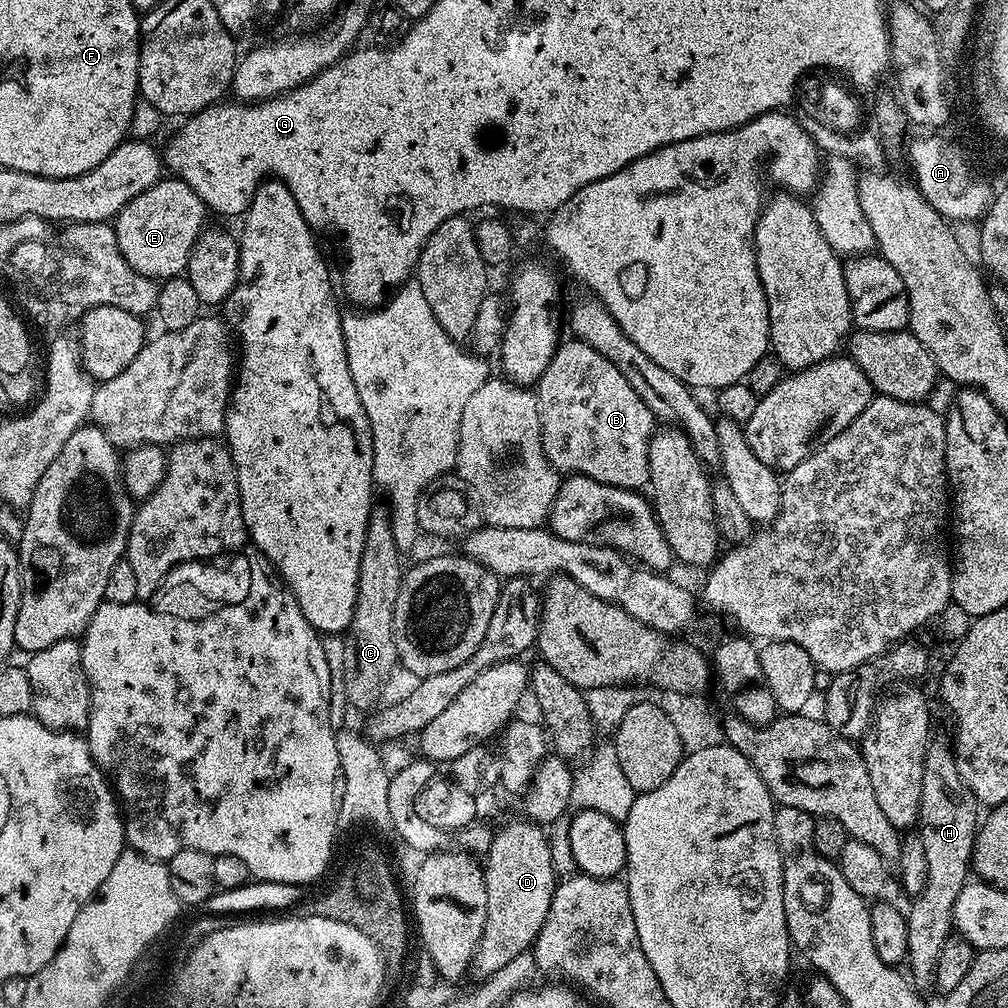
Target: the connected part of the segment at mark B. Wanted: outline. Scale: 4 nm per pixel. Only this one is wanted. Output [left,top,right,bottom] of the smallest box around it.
[534,339,654,490]

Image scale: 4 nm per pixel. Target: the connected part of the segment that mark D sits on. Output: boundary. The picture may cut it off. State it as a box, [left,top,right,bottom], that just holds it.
[471,818,558,978]

